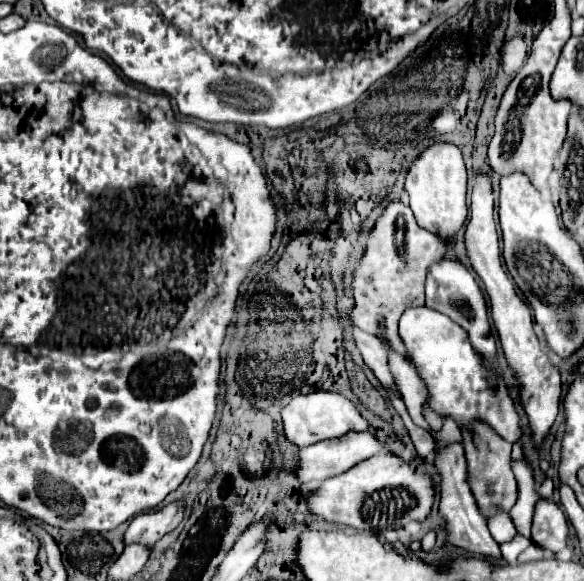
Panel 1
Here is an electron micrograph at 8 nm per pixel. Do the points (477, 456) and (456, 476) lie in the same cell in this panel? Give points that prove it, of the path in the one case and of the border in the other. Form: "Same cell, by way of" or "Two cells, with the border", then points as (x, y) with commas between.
Two cells, with the border (462, 444), (466, 460), (468, 461), (467, 474), (470, 490), (476, 499), (477, 507), (486, 518)

